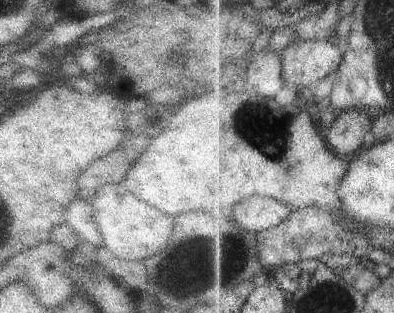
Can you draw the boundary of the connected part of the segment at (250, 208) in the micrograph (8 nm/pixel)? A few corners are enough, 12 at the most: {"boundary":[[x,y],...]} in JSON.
{"boundary":[[256,195],[240,203],[238,215],[259,234],[278,227],[284,213],[295,207]]}

